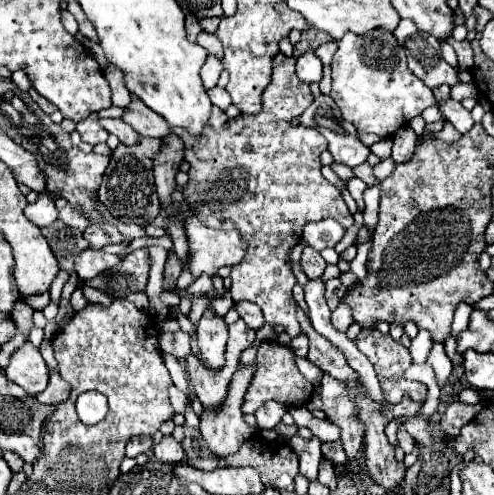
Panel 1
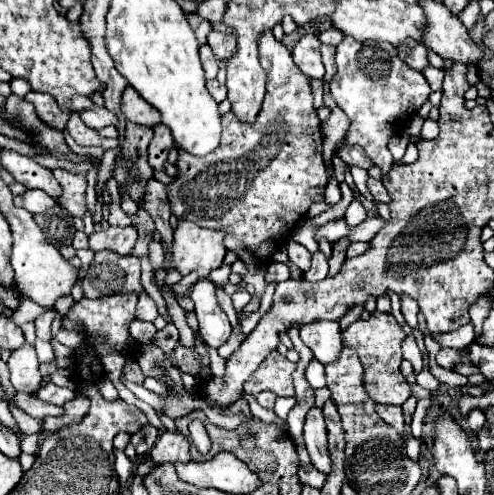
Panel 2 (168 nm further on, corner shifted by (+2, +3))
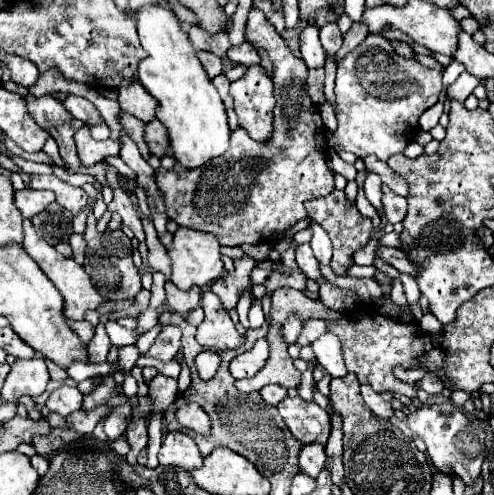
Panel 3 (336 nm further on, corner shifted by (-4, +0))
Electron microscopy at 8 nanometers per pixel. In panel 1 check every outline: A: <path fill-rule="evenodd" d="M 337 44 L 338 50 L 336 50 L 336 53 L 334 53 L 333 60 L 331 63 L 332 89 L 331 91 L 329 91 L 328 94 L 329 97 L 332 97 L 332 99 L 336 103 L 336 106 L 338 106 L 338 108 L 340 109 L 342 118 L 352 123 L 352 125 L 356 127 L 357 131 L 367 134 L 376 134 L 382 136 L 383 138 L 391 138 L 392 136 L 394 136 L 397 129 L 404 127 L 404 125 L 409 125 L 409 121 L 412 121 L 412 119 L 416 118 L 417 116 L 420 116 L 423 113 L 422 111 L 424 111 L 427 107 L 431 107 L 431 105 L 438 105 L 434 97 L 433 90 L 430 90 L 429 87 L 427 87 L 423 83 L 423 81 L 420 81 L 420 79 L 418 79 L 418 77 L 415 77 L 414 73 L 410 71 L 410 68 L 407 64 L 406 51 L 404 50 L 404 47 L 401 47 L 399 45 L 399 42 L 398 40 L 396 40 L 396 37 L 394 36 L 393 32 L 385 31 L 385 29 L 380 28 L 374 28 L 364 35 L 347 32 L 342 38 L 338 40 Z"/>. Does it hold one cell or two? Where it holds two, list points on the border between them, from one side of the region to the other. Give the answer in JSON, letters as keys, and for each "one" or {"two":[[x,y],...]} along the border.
{"A":"one"}

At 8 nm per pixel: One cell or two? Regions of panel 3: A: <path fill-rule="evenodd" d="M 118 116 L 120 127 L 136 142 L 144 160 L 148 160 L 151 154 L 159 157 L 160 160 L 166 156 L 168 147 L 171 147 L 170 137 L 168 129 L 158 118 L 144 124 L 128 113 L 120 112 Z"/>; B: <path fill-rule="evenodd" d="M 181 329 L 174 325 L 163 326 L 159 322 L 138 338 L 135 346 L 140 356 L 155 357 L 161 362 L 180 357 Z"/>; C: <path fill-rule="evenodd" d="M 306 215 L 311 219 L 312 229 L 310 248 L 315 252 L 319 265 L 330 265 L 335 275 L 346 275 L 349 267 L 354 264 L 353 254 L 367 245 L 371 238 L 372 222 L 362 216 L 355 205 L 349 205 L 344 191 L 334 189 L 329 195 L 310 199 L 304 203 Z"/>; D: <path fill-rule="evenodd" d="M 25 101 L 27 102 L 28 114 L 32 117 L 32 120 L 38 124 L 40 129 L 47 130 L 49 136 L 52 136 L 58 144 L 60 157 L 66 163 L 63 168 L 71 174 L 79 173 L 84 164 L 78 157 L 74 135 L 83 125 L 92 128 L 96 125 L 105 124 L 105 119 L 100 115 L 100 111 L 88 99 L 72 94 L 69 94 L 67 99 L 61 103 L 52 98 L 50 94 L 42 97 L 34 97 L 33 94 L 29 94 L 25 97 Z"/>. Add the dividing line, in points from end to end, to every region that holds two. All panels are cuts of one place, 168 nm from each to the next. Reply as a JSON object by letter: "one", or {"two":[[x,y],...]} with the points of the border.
{"A":{"two":[[145,124],[143,136],[150,154]]},"B":{"two":[[164,326],[154,340],[144,354]]},"C":{"two":[[311,221],[317,222],[329,237],[332,245],[330,264]]},"D":{"two":[[63,102],[63,106],[83,124]]}}

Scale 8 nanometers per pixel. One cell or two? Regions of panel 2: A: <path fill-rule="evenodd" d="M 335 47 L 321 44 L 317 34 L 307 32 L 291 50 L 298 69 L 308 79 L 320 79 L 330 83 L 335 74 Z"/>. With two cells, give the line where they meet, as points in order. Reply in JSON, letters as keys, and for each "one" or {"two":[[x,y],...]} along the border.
{"A":{"two":[[321,44],[319,55],[324,66],[323,79]]}}

